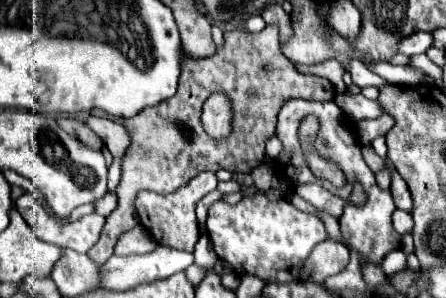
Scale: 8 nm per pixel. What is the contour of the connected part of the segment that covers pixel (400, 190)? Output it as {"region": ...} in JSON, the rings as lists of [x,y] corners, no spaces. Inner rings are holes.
{"region":[[[386,160],[386,164],[388,164],[390,170],[392,170],[392,196],[394,196],[396,208],[400,208],[400,210],[404,210],[404,212],[410,212],[410,210],[412,210],[410,190],[408,190],[408,186],[406,186],[406,182],[398,176],[398,172],[392,168],[390,160]]]}

